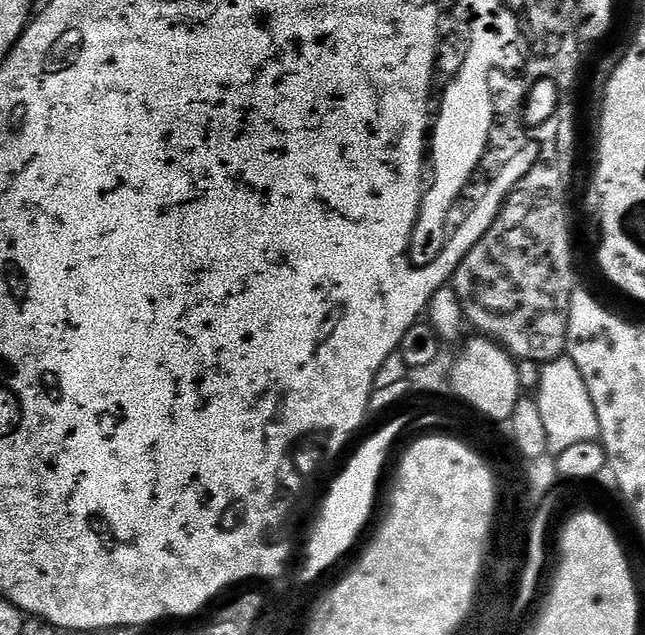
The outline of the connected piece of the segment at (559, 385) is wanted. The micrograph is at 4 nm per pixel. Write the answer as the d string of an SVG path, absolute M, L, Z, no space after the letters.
M565 354L557 360L549 360L539 371L540 381L536 384L534 399L538 402L538 410L542 410L549 449L559 454L578 443L599 441L598 414L594 414L594 402L590 402L590 390L586 390L578 366L574 366L572 359Z

